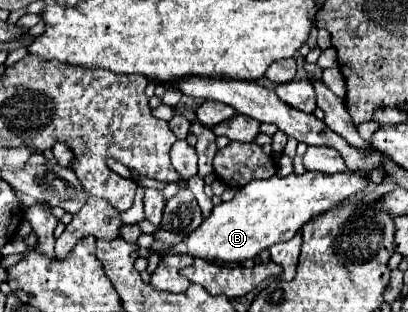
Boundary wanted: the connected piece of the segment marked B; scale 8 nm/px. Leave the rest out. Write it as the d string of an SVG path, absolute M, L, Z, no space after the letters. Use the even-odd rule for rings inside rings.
M305 172L301 176L297 174L289 174L285 178L279 176L271 176L269 180L253 180L247 186L239 188L235 192L235 198L229 202L221 202L219 206L213 208L213 212L201 222L201 226L193 232L189 232L179 244L173 244L171 248L163 250L161 256L167 254L191 254L195 258L201 258L205 262L245 262L245 260L253 260L257 258L263 250L267 250L271 244L275 242L283 242L283 240L291 240L295 236L295 232L309 222L317 212L325 212L335 208L337 204L341 204L345 198L359 194L363 188L367 186L367 180L359 174L353 172L341 172L341 174L317 174L317 172Z

